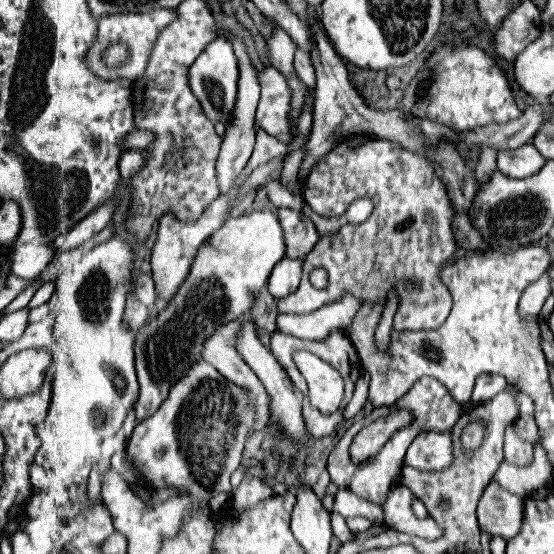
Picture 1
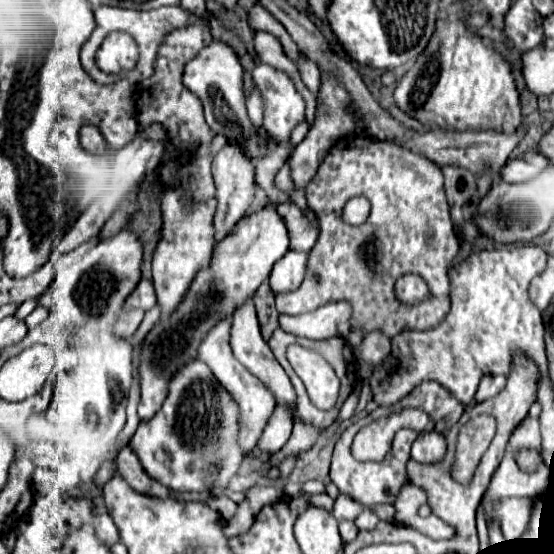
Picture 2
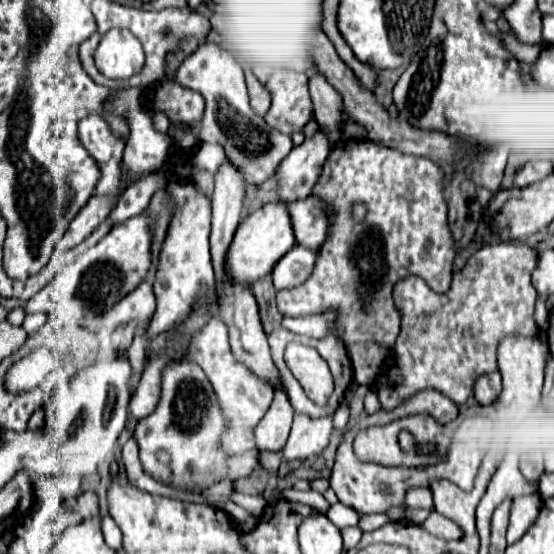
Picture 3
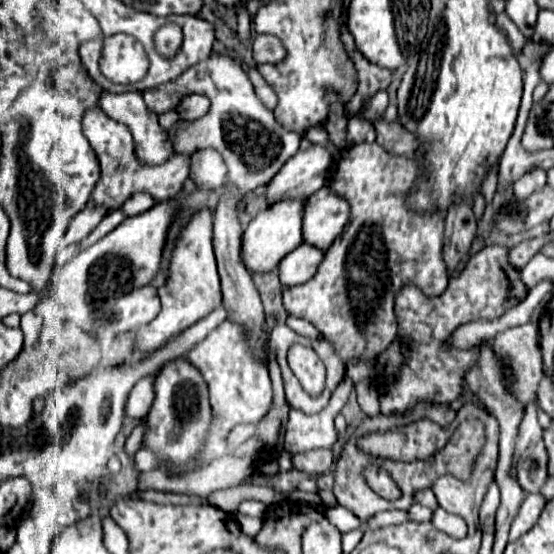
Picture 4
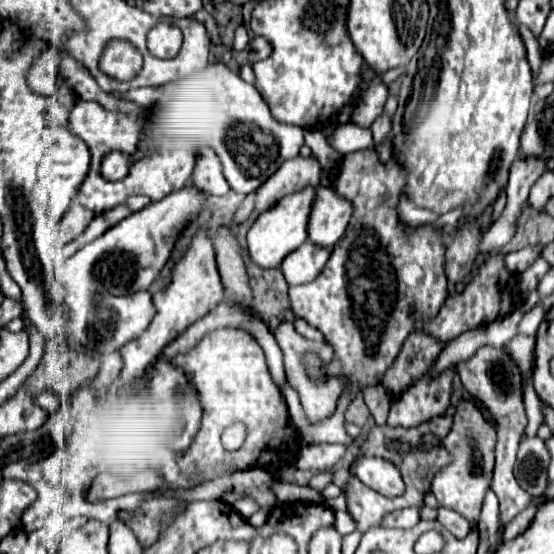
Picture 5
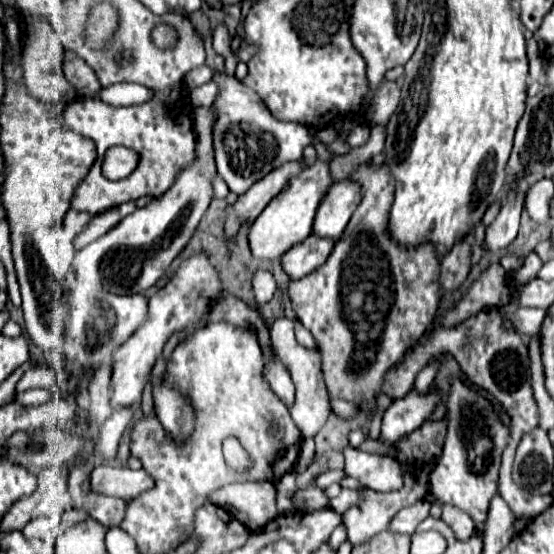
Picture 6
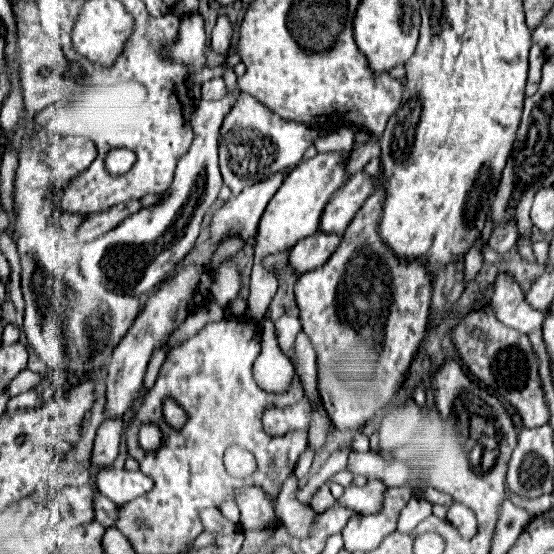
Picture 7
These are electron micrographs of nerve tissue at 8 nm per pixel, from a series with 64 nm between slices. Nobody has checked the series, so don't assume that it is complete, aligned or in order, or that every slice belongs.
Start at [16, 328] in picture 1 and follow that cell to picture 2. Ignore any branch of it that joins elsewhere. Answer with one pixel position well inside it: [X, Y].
[10, 331]

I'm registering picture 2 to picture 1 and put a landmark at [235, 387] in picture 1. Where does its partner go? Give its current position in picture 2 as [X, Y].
[238, 387]

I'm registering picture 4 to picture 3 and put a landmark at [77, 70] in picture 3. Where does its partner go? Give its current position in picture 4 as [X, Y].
[79, 73]

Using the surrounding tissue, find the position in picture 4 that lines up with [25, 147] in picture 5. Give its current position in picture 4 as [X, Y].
[36, 146]

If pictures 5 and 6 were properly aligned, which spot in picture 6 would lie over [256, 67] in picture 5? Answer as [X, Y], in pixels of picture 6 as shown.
[254, 65]

